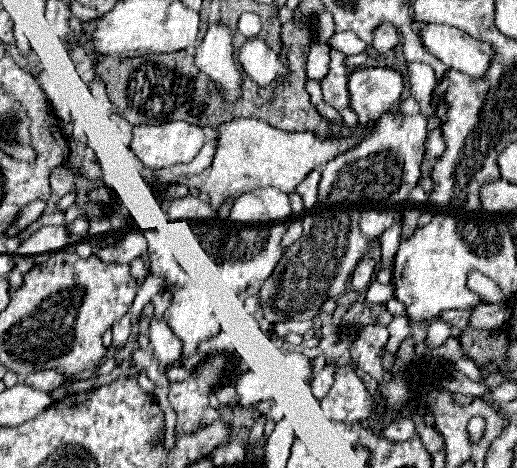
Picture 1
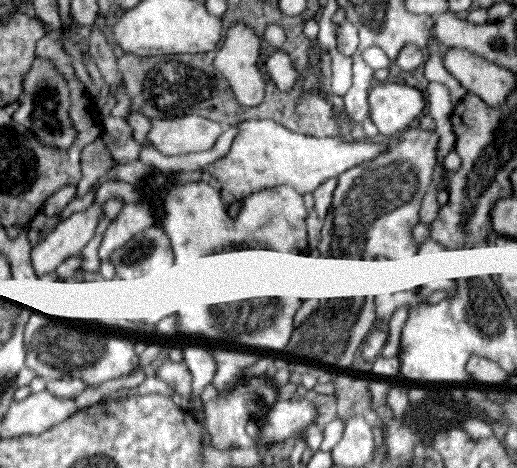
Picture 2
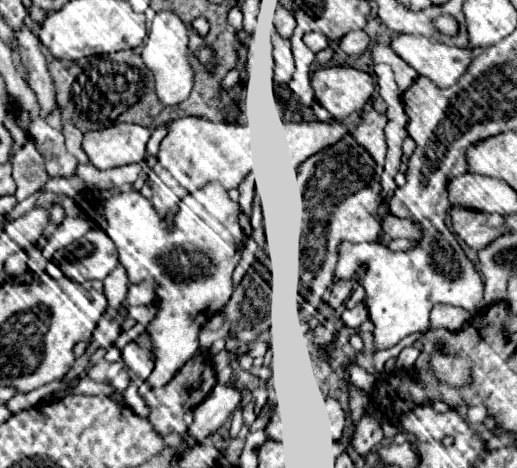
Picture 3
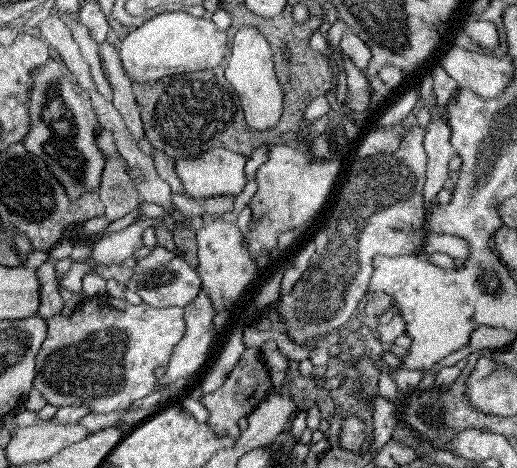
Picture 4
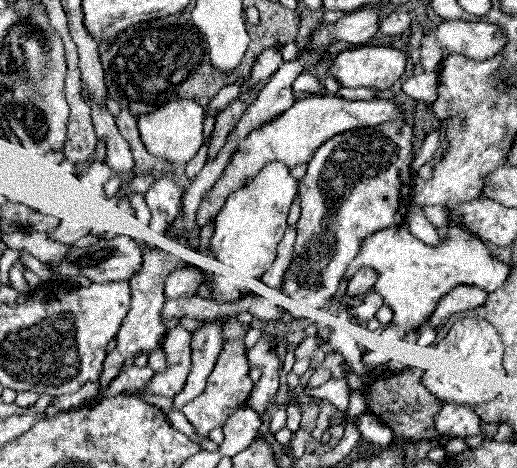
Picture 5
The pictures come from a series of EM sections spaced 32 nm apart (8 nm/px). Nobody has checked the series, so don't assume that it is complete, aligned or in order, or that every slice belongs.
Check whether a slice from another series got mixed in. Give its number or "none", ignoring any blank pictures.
none

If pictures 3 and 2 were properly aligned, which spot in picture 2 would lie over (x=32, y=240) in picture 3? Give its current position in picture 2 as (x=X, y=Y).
(x=89, y=236)

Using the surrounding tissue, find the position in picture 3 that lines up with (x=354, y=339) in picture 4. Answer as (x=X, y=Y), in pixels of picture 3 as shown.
(x=322, y=328)

